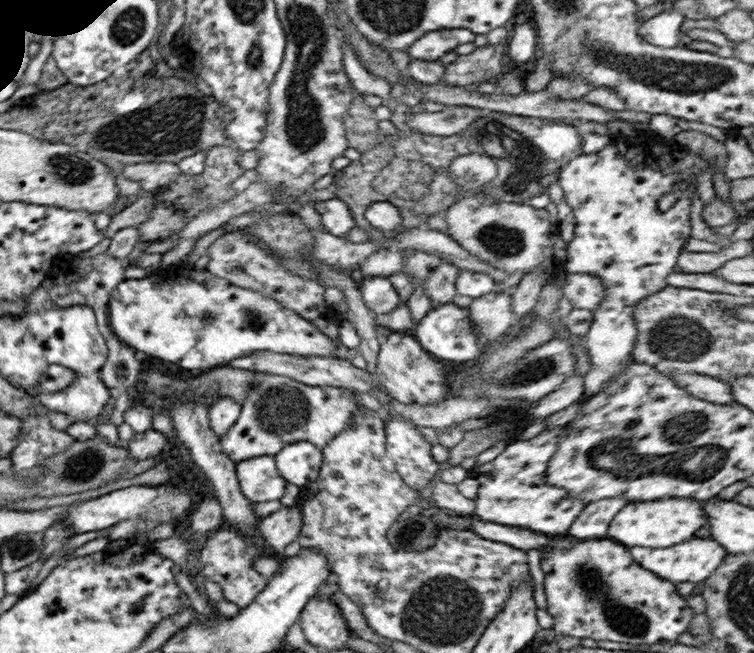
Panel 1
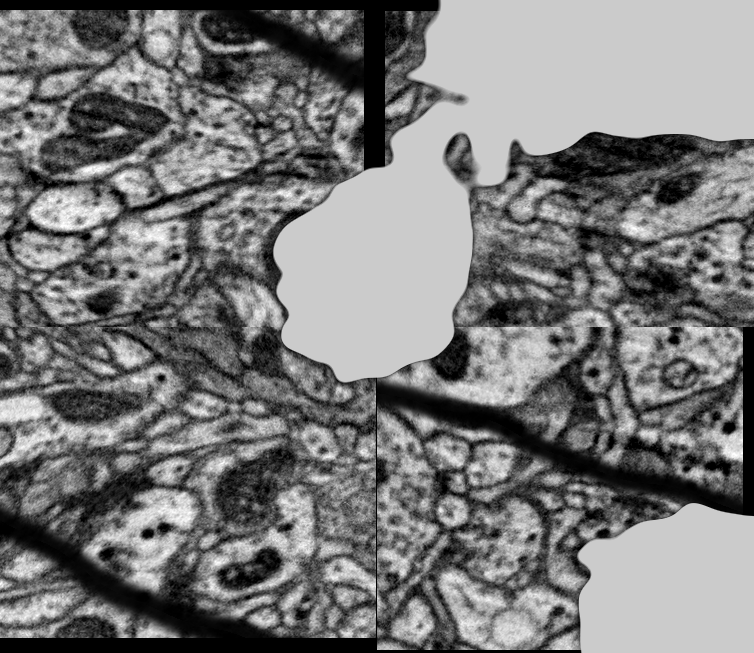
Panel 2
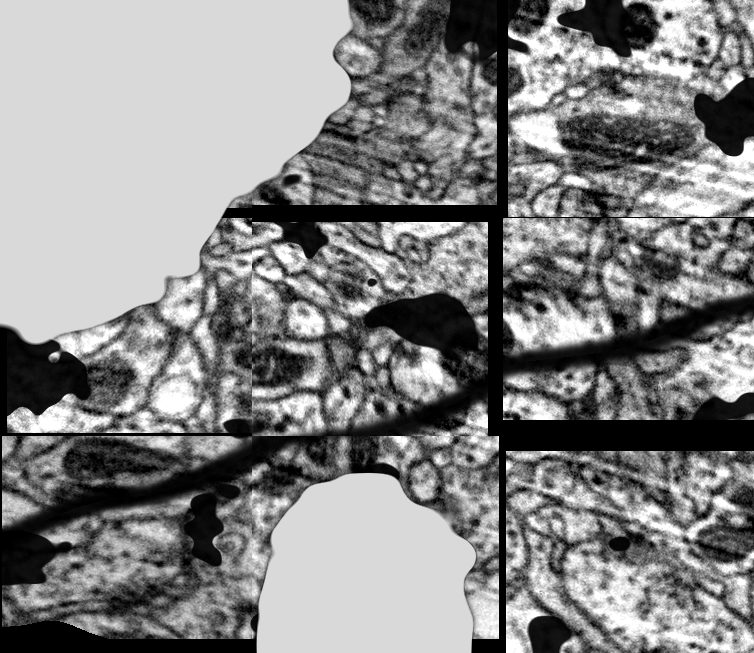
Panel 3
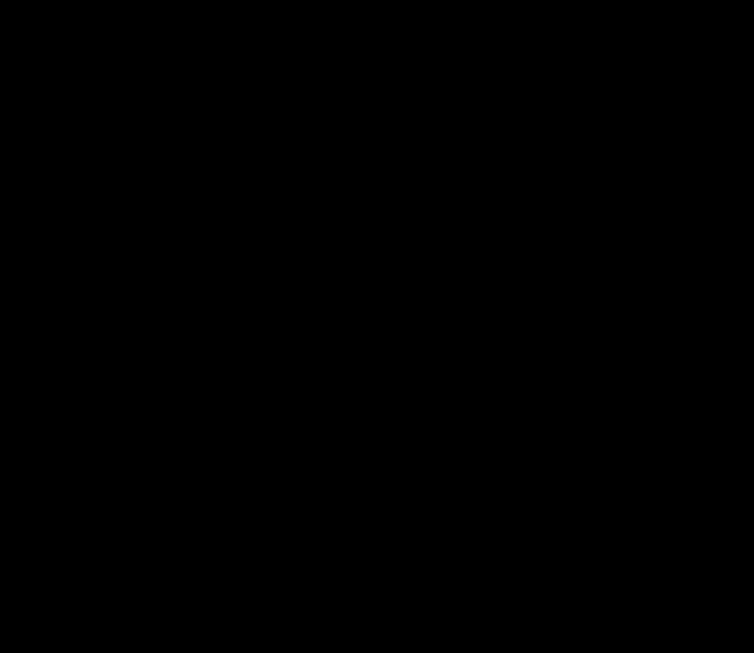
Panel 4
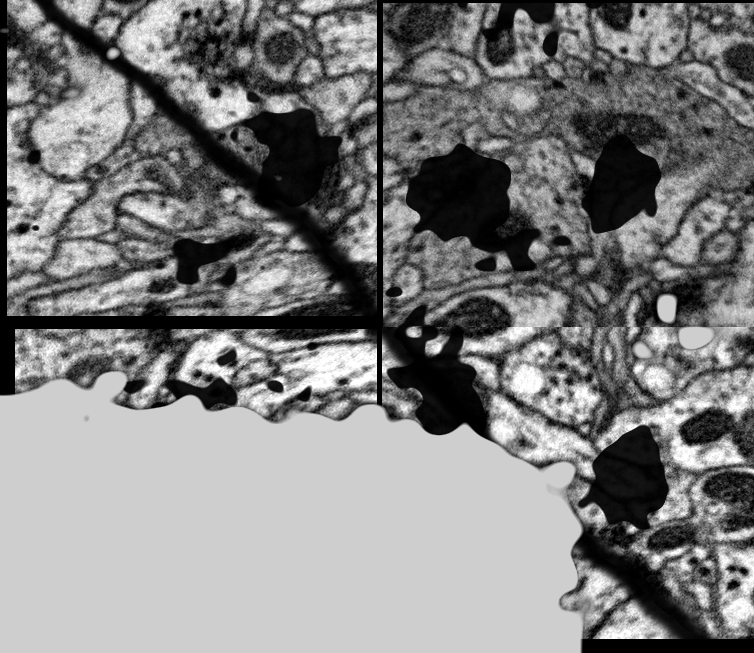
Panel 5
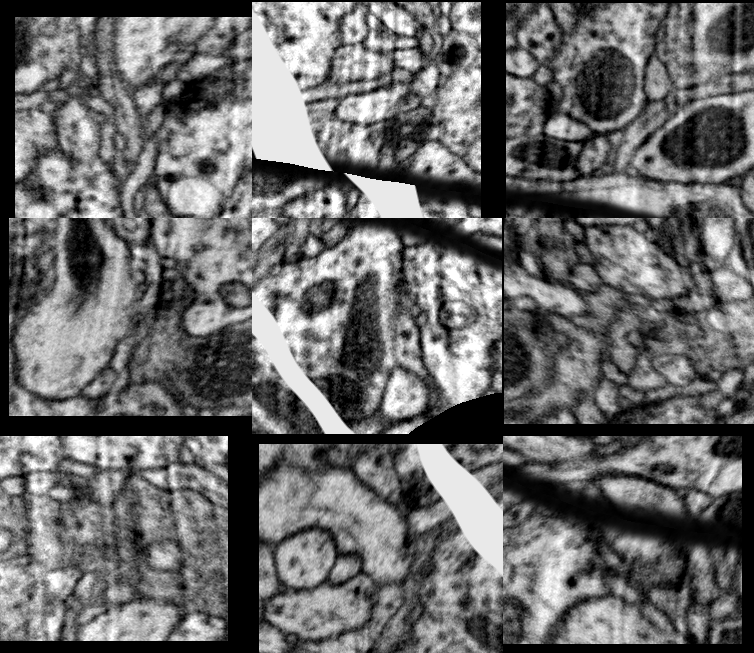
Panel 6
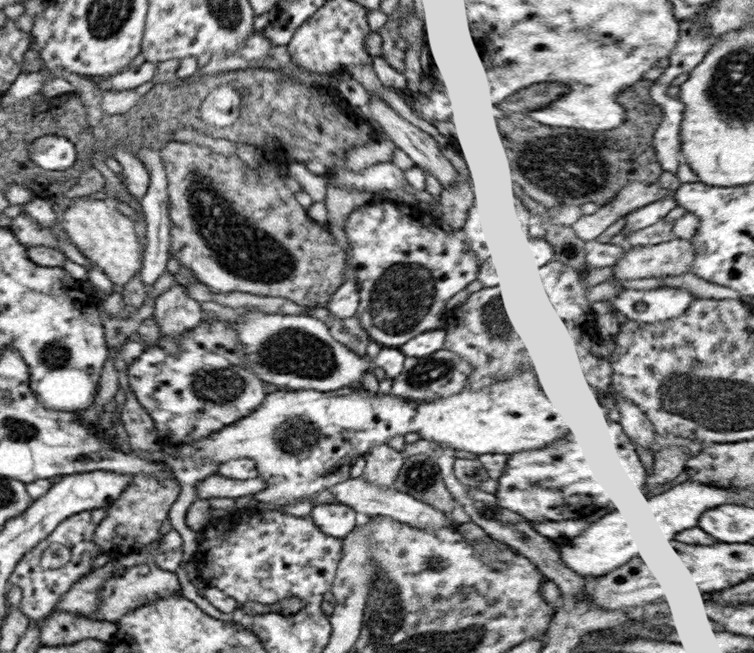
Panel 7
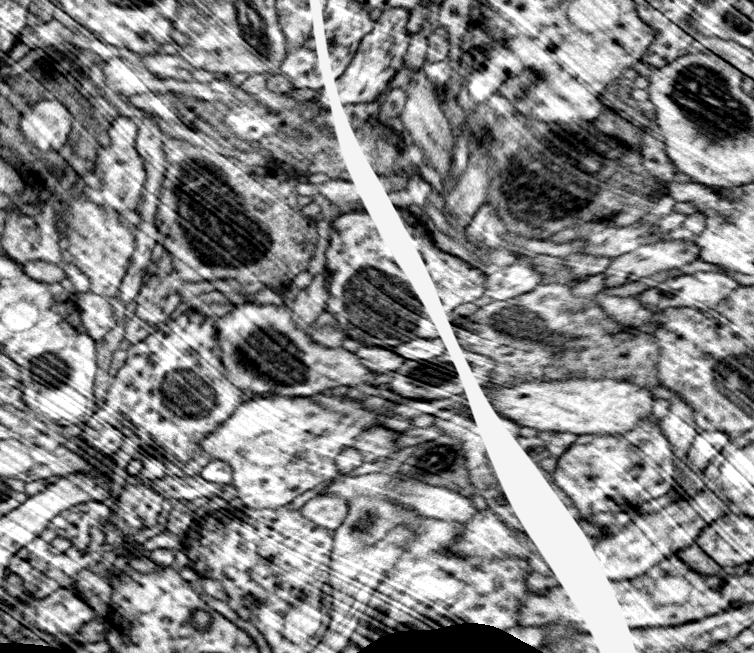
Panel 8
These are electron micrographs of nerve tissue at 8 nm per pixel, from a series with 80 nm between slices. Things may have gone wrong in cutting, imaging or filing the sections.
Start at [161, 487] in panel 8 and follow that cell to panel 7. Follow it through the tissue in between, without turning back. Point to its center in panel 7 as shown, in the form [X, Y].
[215, 486]

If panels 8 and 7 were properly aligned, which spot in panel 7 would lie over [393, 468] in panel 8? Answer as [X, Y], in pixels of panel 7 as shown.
[390, 478]

